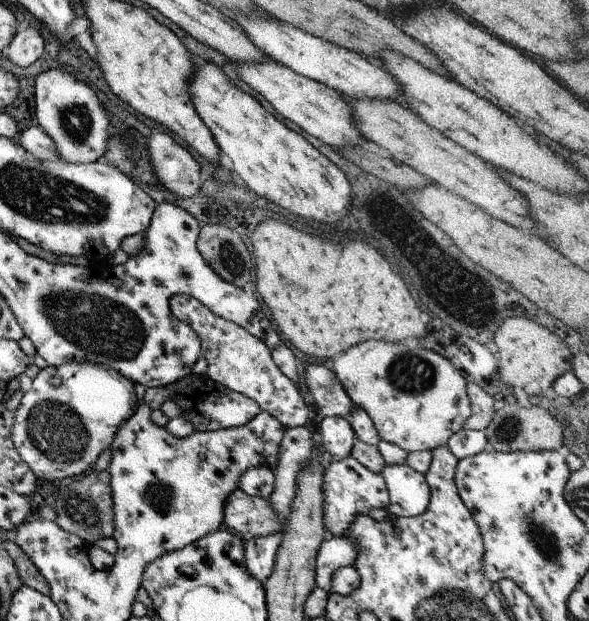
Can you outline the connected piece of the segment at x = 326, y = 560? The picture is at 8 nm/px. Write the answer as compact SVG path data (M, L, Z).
M326 537L315 558L315 586L330 592L329 580L332 572L340 567L353 566L356 553L357 546L353 545L349 537Z

